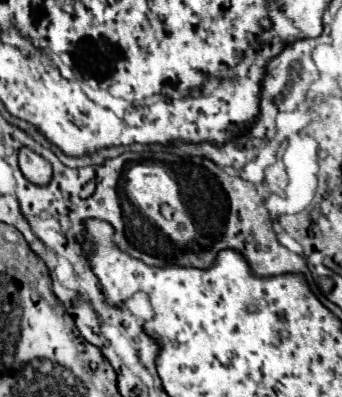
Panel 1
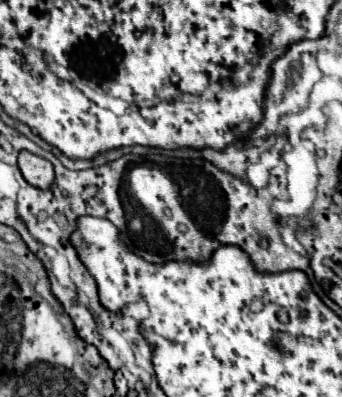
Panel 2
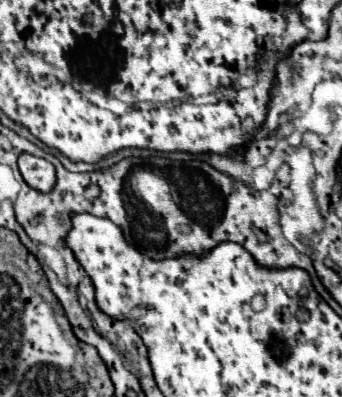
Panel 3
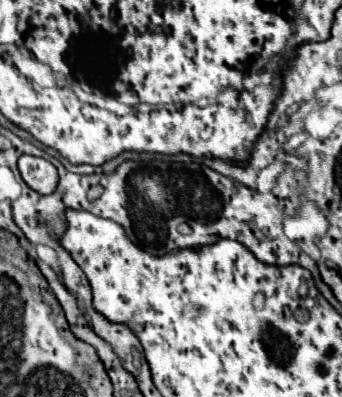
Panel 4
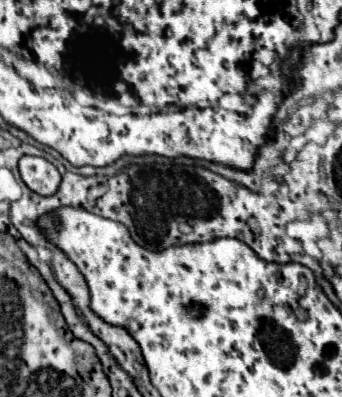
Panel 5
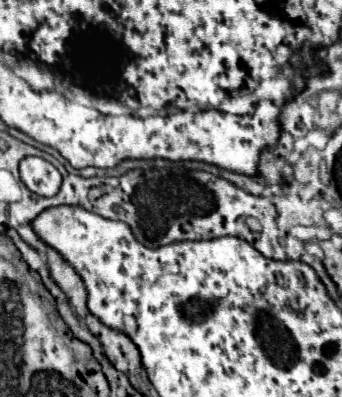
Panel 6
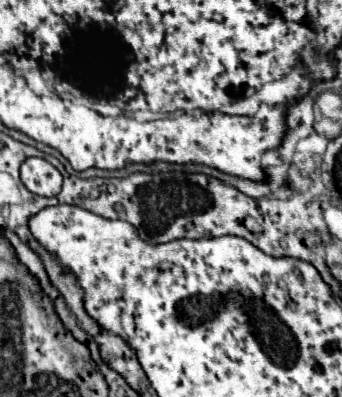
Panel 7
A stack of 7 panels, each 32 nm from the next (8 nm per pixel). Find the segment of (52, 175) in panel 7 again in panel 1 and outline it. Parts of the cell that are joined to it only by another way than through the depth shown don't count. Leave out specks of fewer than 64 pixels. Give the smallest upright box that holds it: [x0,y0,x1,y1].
[18,148,52,186]

